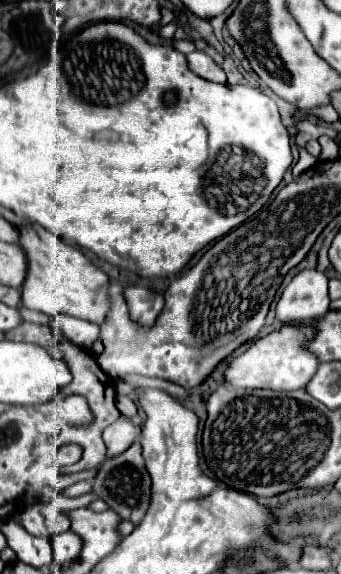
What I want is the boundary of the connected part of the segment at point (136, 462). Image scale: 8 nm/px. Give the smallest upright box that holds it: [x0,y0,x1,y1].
[92,441,150,525]

